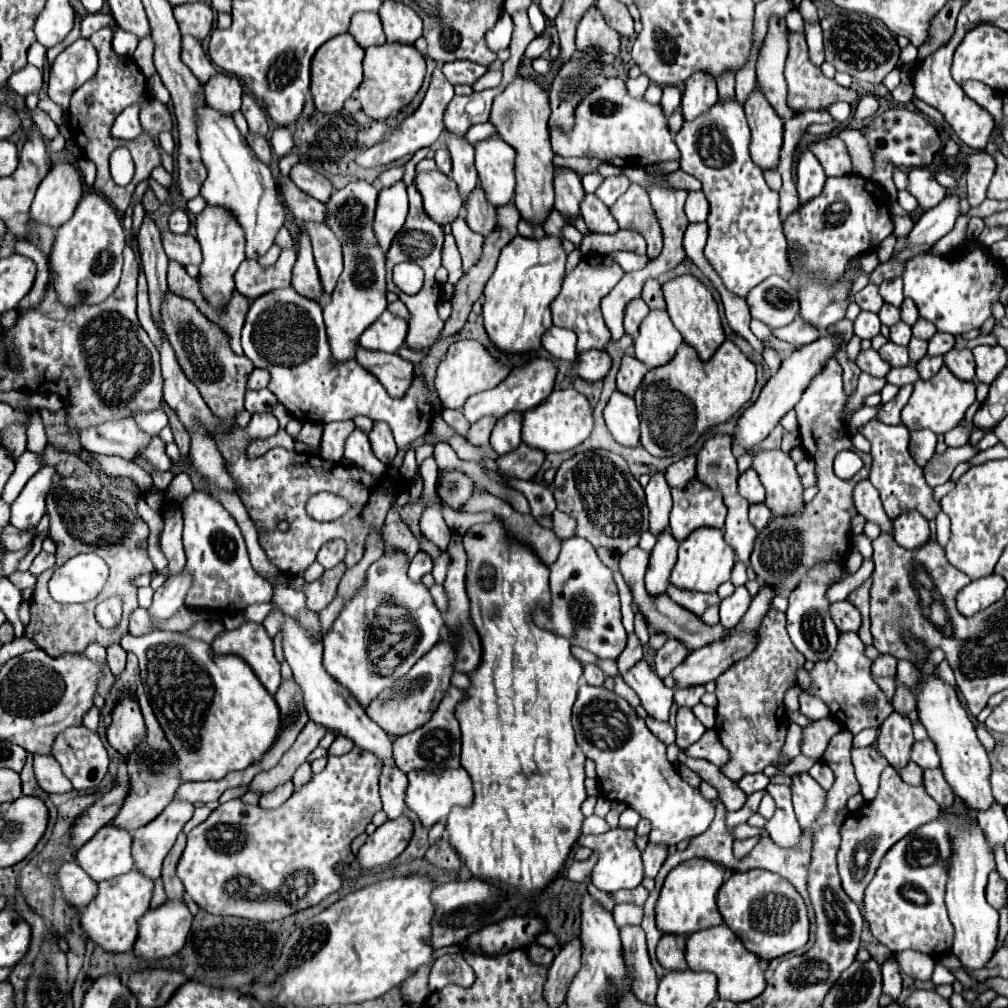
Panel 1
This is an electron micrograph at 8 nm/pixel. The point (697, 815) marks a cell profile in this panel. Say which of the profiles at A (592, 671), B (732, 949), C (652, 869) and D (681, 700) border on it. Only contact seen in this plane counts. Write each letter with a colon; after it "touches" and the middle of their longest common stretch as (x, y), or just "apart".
A: touches (591, 684)
B: apart
C: touches (658, 844)
D: apart

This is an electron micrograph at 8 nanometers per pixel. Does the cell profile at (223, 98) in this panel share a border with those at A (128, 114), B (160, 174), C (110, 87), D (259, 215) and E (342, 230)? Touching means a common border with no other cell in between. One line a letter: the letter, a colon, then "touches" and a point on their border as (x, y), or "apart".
A: apart
B: apart
C: apart
D: touches (218, 110)
E: apart

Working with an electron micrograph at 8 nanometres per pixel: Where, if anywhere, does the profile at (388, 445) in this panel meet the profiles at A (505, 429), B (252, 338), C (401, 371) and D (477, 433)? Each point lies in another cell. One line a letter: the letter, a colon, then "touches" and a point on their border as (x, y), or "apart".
A: apart
B: touches (391, 431)
C: apart
D: apart

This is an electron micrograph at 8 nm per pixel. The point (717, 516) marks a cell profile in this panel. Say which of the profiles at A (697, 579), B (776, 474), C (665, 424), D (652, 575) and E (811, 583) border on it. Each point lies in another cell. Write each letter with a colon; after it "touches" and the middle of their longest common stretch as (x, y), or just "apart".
A: touches (698, 528)
B: apart
C: apart
D: touches (673, 535)
E: apart

